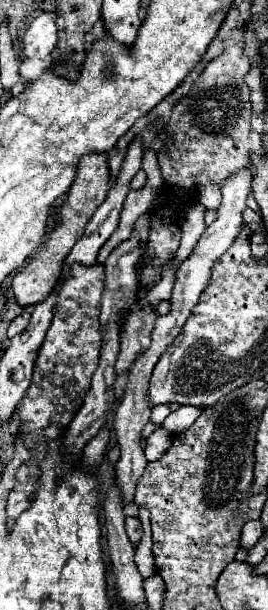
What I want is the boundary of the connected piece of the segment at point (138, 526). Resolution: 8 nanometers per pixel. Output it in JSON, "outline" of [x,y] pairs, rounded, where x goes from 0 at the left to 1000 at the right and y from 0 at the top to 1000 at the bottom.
{"outline":[[[470,848],[470,874],[478,874],[478,884],[500,893],[500,900],[515,900],[515,890],[522,890],[537,870],[530,870],[530,857],[507,848]]]}

